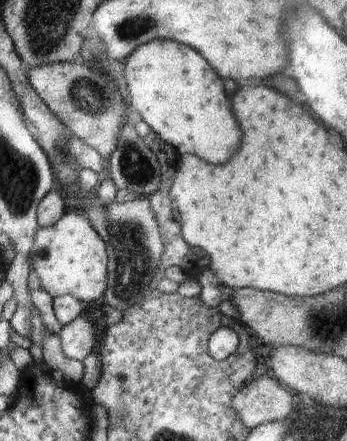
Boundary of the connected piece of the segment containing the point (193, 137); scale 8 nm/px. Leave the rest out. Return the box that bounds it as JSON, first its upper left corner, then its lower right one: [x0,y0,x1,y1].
[122,39,242,165]

